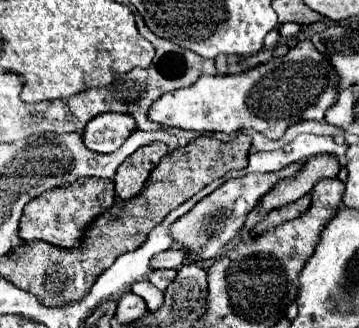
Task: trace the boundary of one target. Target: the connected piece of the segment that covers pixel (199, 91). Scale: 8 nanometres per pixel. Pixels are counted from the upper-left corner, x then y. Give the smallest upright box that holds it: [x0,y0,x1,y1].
[148,39,338,139]

